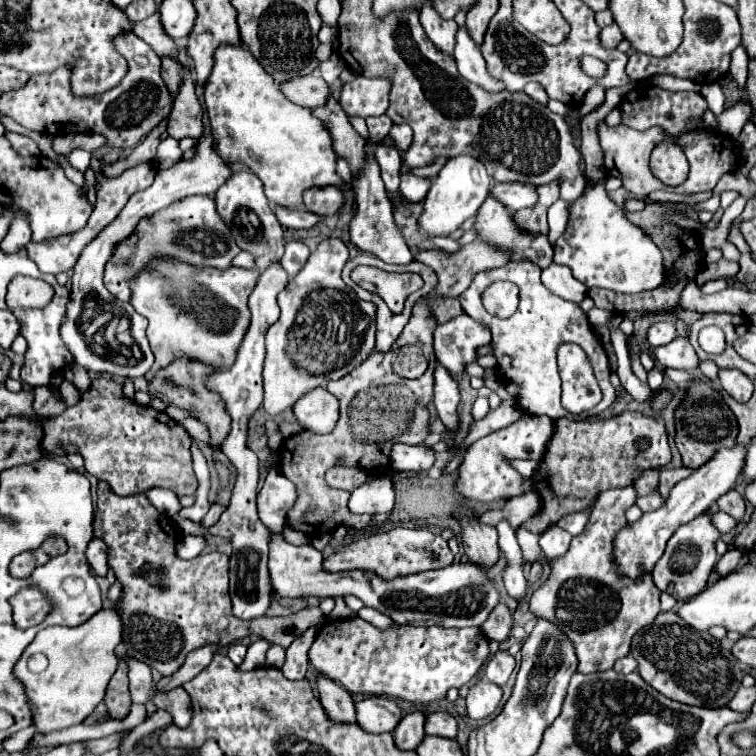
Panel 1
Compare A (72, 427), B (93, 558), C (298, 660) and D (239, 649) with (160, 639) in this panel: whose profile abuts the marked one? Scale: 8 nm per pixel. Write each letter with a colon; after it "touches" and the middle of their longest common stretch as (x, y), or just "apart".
A: touches (117, 493)
B: touches (107, 549)
C: touches (301, 635)
D: touches (237, 640)

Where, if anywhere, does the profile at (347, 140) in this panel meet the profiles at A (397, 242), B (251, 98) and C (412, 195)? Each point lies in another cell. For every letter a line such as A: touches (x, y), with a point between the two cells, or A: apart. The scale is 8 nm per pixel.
A: touches (366, 162)
B: touches (328, 133)
C: apart

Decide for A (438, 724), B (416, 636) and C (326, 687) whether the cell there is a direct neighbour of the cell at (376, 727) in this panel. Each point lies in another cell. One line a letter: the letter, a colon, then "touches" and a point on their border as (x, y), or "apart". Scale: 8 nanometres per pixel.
A: apart
B: touches (381, 695)
C: touches (354, 712)

